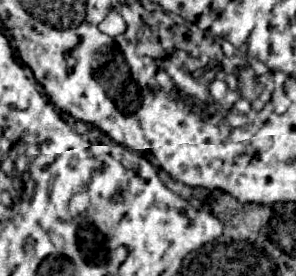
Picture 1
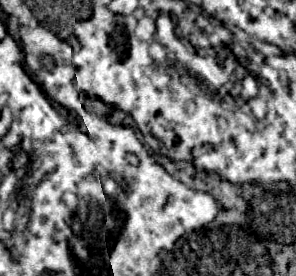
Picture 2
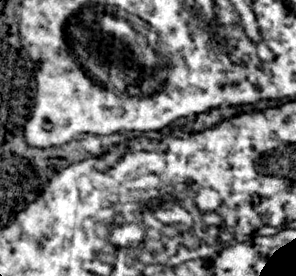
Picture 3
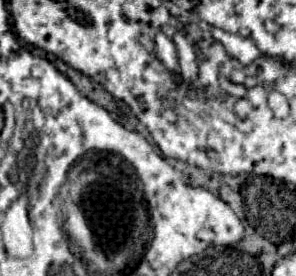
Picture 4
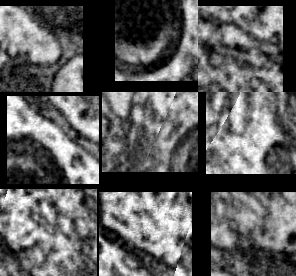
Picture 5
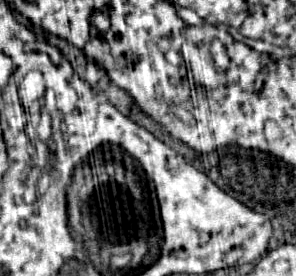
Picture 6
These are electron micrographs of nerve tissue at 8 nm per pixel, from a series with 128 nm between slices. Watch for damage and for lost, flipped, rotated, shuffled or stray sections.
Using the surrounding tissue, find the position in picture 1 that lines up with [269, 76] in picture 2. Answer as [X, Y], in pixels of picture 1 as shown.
[262, 91]

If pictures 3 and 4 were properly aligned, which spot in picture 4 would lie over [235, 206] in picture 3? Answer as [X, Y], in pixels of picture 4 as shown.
[144, 28]

